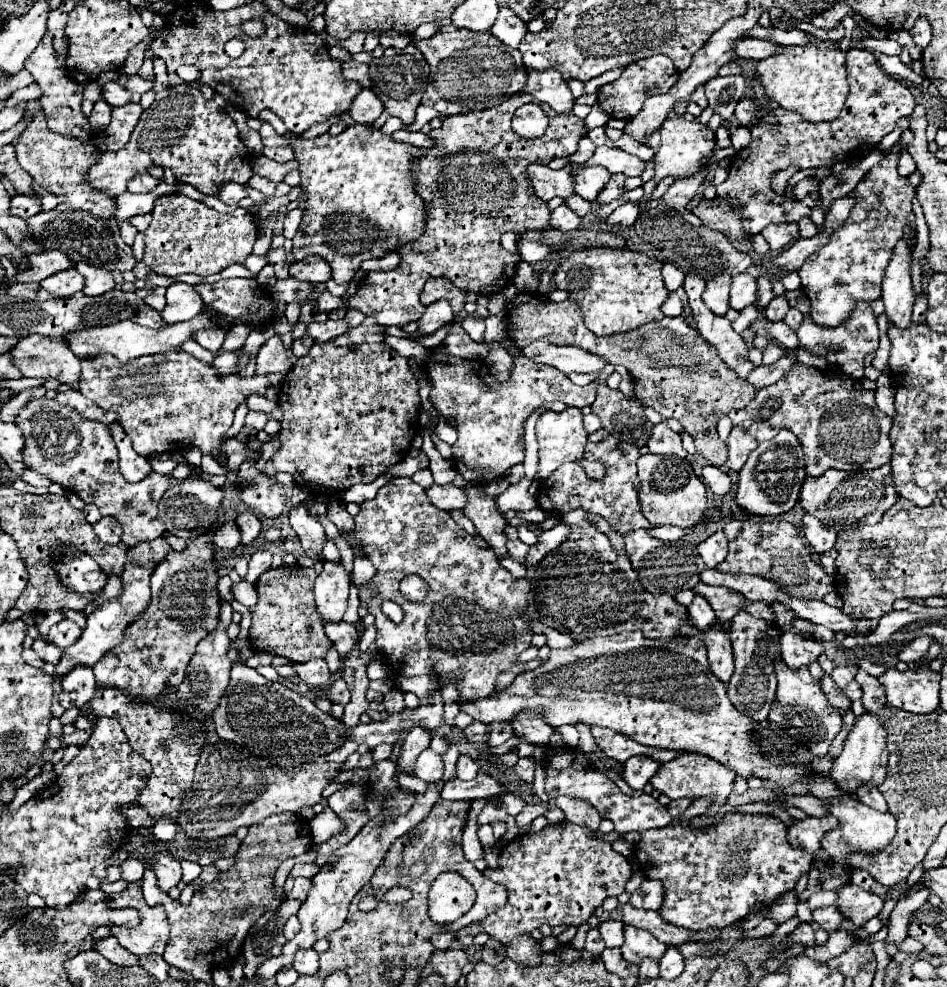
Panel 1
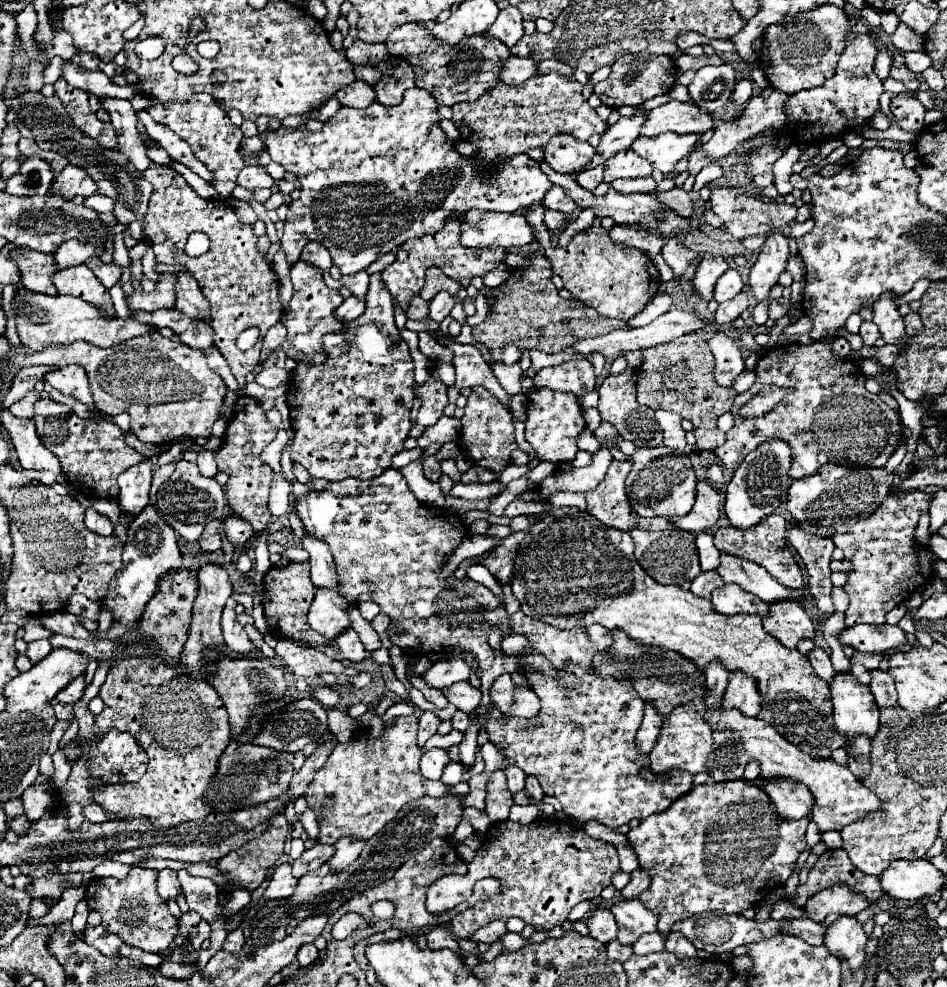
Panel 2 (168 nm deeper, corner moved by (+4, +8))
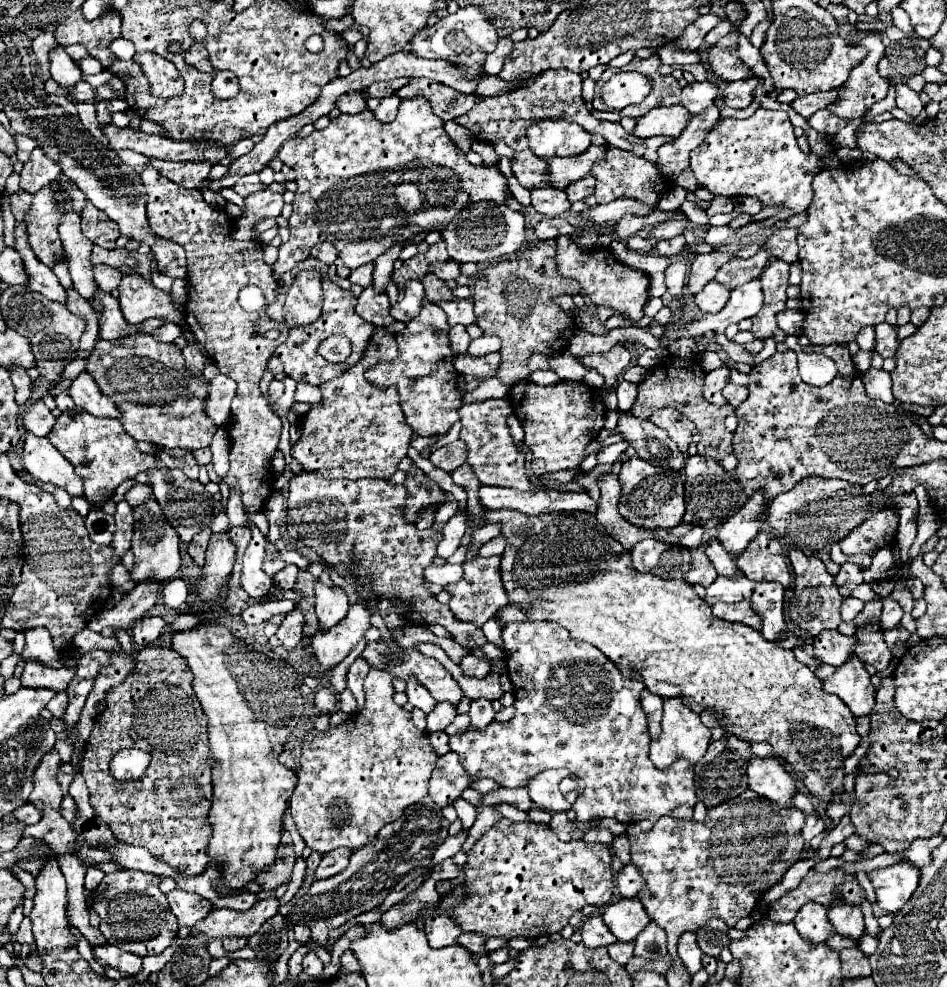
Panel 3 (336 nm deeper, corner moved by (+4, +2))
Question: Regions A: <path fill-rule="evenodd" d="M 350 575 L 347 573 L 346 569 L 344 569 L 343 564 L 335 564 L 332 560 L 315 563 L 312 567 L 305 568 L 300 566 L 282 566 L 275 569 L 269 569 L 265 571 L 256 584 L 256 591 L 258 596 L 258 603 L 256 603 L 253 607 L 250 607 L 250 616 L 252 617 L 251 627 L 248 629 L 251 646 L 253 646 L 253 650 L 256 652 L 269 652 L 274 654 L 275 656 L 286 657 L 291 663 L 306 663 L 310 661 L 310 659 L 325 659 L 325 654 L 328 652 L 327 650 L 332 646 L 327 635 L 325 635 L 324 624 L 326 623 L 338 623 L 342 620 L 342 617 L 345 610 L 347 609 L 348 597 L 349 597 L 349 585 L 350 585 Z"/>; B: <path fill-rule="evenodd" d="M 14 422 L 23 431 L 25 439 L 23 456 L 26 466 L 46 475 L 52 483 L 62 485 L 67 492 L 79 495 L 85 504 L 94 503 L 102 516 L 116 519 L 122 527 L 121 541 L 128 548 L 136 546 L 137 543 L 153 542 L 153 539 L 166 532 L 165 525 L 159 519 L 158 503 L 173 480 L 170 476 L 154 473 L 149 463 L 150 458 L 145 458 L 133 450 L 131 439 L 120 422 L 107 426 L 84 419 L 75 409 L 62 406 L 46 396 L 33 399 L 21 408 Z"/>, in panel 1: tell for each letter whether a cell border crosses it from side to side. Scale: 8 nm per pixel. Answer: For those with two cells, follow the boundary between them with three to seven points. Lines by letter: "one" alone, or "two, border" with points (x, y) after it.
A: two, border (323, 562), (320, 573), (314, 579), (312, 589), (316, 611), (323, 624)
B: two, border (109, 426), (117, 450), (120, 474), (127, 481), (136, 482), (154, 473)

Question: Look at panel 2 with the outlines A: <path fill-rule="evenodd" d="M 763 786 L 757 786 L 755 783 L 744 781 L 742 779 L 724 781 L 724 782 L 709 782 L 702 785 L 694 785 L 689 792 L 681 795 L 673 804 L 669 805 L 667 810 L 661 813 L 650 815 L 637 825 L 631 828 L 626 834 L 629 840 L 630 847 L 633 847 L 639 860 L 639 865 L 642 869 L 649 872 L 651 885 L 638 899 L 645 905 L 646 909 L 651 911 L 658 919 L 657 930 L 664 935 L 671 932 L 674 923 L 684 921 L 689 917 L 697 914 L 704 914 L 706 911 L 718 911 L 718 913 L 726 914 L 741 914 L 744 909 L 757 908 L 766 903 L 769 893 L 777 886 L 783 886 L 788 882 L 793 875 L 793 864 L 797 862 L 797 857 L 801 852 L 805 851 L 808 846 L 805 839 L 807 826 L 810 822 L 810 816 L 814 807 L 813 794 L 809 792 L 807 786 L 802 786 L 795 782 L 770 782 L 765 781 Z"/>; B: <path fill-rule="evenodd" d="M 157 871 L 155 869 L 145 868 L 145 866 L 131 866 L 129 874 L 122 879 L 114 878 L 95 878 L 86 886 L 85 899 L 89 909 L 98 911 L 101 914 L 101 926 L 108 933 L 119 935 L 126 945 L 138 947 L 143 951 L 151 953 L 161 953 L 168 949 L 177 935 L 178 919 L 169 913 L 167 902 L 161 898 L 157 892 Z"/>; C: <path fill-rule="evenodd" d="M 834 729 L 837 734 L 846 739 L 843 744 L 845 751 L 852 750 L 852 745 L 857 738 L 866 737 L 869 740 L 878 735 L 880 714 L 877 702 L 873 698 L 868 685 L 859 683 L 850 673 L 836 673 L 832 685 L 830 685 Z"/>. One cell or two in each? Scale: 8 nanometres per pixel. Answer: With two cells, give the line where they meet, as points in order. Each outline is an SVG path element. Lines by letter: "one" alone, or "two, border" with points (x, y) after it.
A: two, border (762, 787), (764, 793), (783, 818), (790, 820), (802, 817), (809, 818)
B: one
C: one

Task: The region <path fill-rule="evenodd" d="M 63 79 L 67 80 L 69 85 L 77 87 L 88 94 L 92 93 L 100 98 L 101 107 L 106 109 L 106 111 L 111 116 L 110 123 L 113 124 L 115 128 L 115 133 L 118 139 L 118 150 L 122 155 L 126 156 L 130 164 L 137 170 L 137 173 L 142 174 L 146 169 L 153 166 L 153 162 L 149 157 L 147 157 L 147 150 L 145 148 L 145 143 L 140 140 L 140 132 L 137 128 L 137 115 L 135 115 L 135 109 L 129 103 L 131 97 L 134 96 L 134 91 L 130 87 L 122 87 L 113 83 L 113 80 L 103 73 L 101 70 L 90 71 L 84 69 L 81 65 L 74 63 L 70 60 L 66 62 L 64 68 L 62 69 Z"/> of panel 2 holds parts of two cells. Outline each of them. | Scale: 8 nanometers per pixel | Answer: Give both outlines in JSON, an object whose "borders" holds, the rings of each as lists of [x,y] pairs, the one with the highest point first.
{"borders":[[[[68,60],[62,72],[63,79],[67,80],[69,85],[99,98],[130,100],[134,96],[131,86],[122,87],[113,83],[113,80],[101,70],[90,71]]],[[[100,98],[101,107],[111,116],[110,123],[115,128],[118,139],[118,150],[126,156],[130,164],[142,174],[153,166],[153,162],[147,157],[145,143],[140,140],[140,132],[137,128],[137,115],[129,100]]]]}

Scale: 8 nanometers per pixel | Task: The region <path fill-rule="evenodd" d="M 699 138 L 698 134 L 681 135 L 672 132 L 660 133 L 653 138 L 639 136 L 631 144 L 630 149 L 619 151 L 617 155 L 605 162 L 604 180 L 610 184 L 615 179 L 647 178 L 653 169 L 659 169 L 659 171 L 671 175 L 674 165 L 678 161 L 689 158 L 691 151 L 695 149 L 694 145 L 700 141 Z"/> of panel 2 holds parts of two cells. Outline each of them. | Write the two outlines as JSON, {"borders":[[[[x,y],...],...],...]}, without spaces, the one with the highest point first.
{"borders":[[[[672,132],[660,133],[653,138],[639,136],[631,144],[631,150],[646,159],[653,169],[671,175],[678,161],[689,158],[699,138],[698,134],[681,135]]],[[[631,148],[619,151],[617,155],[608,159],[604,166],[604,180],[609,184],[615,179],[647,178],[653,171],[653,166],[646,159],[634,154]]]]}

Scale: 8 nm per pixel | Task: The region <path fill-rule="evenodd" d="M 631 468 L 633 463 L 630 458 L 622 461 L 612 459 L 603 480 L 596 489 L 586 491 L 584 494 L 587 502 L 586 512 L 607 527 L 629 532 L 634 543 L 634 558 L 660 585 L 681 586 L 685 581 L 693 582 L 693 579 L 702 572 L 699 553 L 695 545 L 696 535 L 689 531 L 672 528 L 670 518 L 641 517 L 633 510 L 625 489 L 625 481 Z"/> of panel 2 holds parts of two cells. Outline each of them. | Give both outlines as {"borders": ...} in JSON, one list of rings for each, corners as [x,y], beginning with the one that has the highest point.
{"borders":[[[[630,458],[622,461],[612,459],[603,480],[597,485],[596,489],[586,491],[584,494],[587,502],[586,512],[590,513],[594,519],[597,519],[597,522],[601,522],[607,527],[614,527],[619,531],[629,532],[630,529],[635,527],[651,531],[672,528],[670,518],[661,518],[661,516],[653,518],[641,517],[633,510],[625,489],[625,481],[629,472],[631,472],[631,468],[633,468],[633,463]]],[[[635,527],[630,529],[629,536],[634,543],[634,558],[644,571],[660,585],[680,585],[692,581],[700,575],[699,553],[692,532],[667,528],[661,531],[651,531]]]]}

